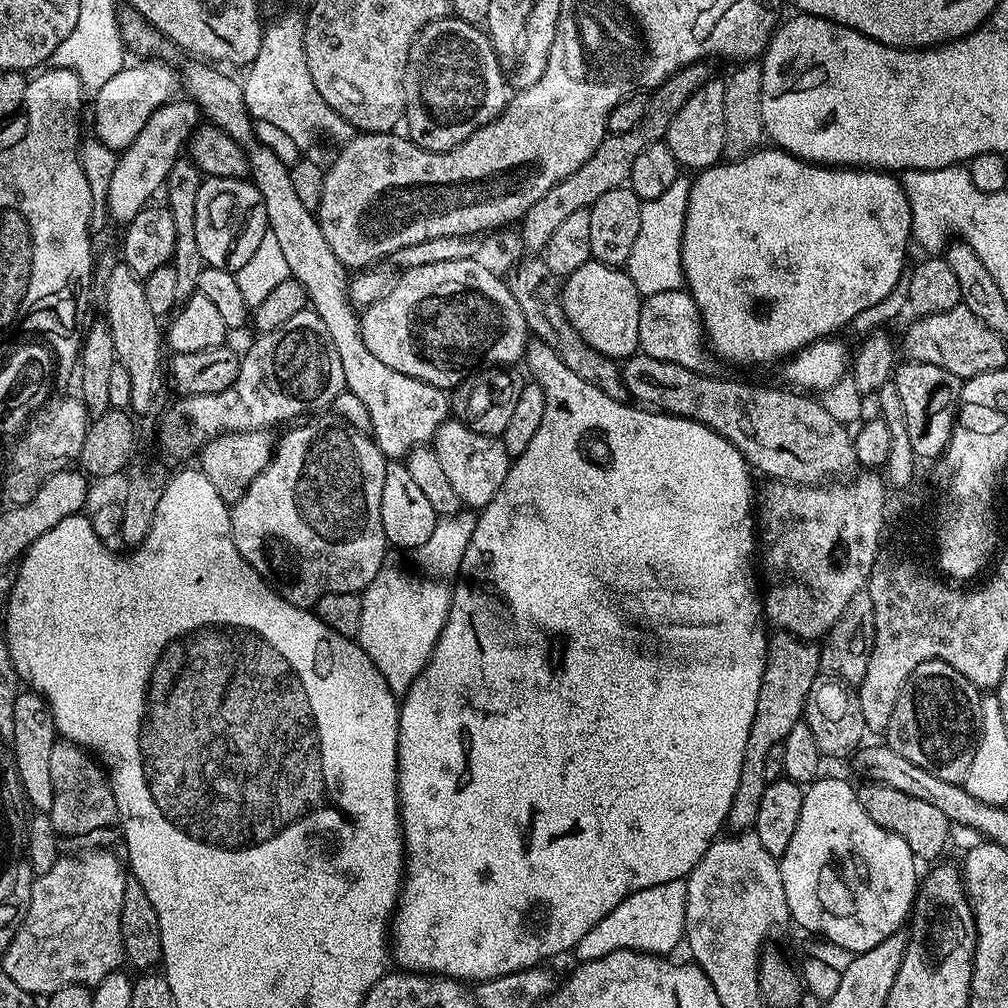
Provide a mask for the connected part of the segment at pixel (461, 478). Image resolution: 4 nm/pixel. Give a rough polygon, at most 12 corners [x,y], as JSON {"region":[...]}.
{"region":[[461,420],[438,426],[438,462],[461,505],[485,508],[506,482],[503,439]]}

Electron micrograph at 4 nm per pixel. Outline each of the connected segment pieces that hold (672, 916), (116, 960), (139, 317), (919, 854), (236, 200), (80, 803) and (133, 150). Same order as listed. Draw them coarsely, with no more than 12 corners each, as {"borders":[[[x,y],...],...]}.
{"borders":[[[686,883],[630,894],[575,946],[667,957],[684,940]],[[61,855],[2,970],[47,998],[125,963],[126,868]],[[123,262],[103,277],[116,363],[130,408],[148,412],[160,382],[162,324]],[[864,782],[862,810],[898,834],[917,861],[936,862],[950,822],[938,806]],[[247,179],[200,181],[194,234],[209,268],[236,273],[269,231]],[[57,739],[50,815],[57,837],[119,825],[120,801],[91,751]],[[198,105],[158,106],[119,153],[108,215],[127,226],[165,187],[201,123]]]}

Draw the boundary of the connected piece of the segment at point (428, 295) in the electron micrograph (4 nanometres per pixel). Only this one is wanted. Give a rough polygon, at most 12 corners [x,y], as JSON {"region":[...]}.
{"region":[[473,259],[401,271],[360,333],[455,390],[523,361],[511,287]]}

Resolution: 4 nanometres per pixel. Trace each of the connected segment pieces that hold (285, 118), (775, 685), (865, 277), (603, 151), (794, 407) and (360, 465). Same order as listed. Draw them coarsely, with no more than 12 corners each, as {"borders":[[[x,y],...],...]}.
{"borders":[[[264,33],[242,80],[253,119],[298,148],[358,134],[314,86],[305,34],[276,64]],[[790,632],[768,642],[742,774],[726,824],[755,825],[766,754],[801,723],[820,649]],[[781,148],[697,171],[707,343],[772,364],[905,275],[893,173]],[[687,64],[651,93],[642,122],[605,135],[574,174],[524,211],[521,242],[543,253],[569,214],[629,183],[635,159],[710,79]],[[643,354],[633,401],[702,422],[757,473],[820,486],[857,467],[821,401]],[[324,415],[230,508],[291,604],[363,593],[390,551],[386,457]]]}

